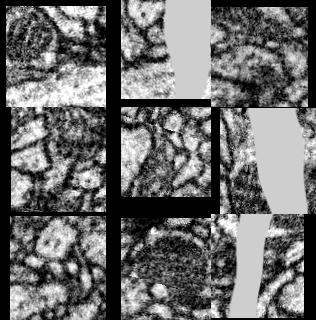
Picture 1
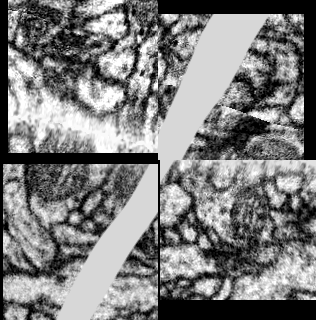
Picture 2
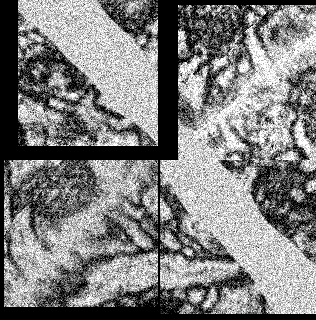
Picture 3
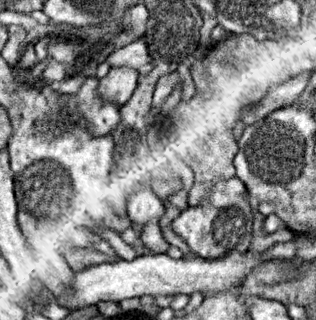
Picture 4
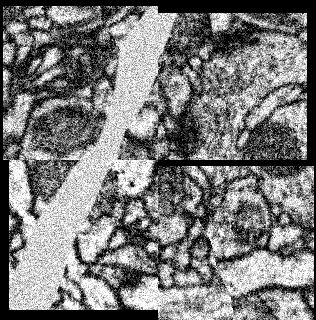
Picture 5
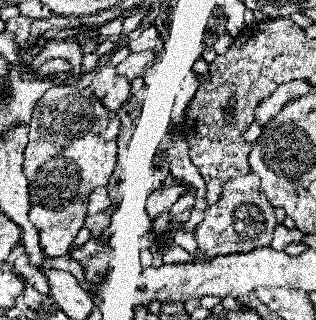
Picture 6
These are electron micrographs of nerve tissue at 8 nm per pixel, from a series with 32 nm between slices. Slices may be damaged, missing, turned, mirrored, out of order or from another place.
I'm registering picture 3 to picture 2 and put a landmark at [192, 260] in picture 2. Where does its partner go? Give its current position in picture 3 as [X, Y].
[181, 268]

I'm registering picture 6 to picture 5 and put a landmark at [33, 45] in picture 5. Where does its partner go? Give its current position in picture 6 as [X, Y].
[30, 33]

